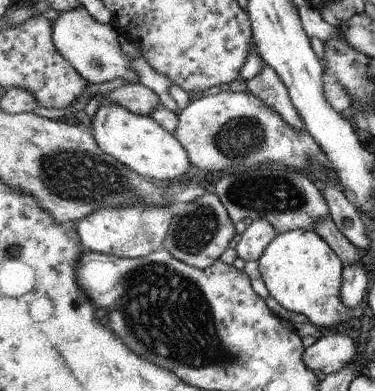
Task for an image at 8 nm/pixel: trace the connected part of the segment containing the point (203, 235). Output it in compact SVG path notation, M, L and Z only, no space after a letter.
M212 190L194 202L180 203L174 209L174 215L167 231L164 249L168 250L176 259L201 270L210 267L218 260L236 235L235 223L228 215L221 199L218 199Z

